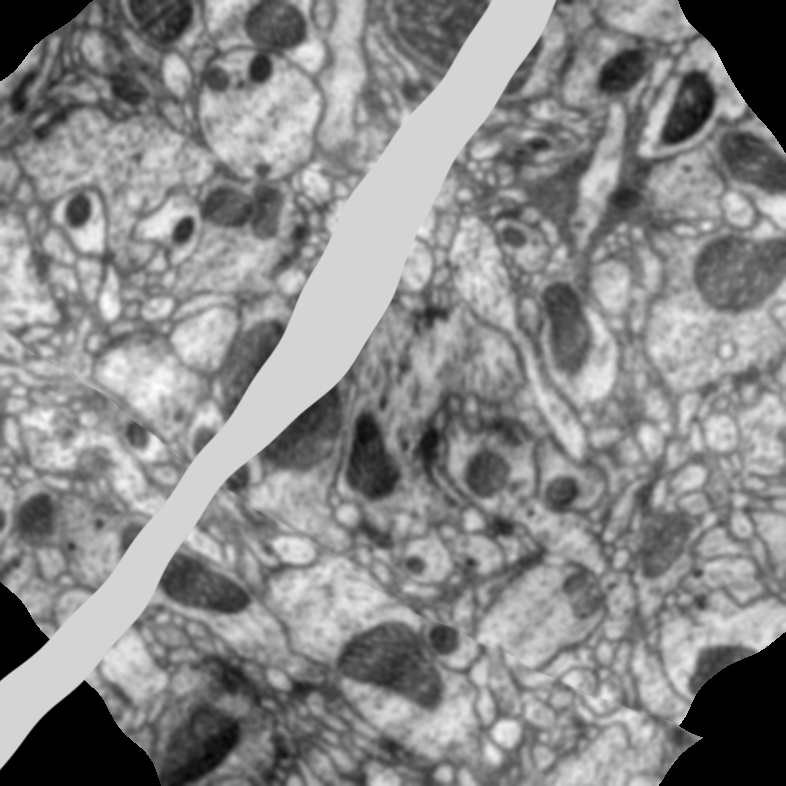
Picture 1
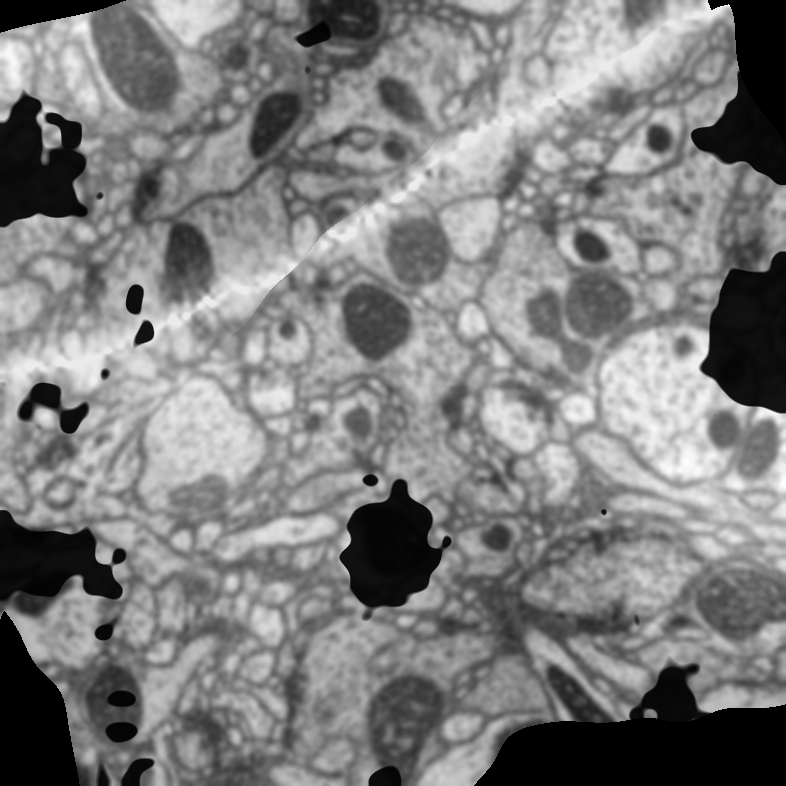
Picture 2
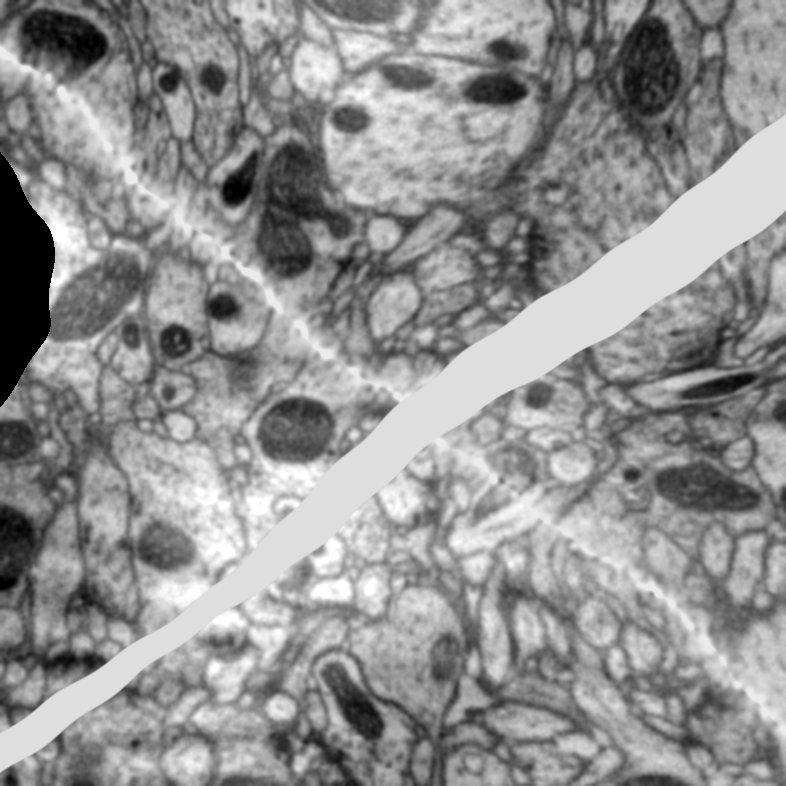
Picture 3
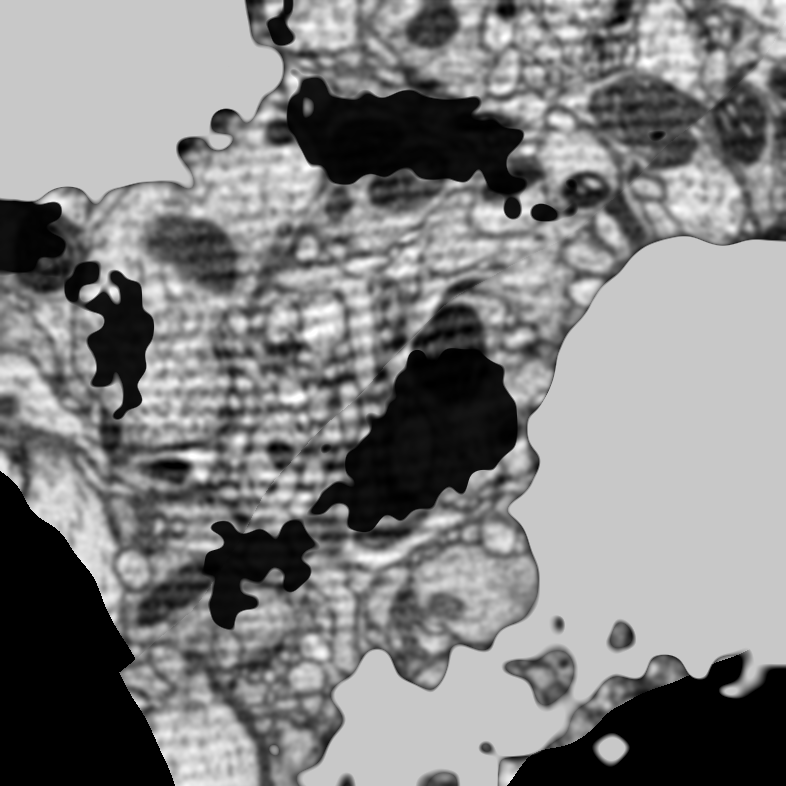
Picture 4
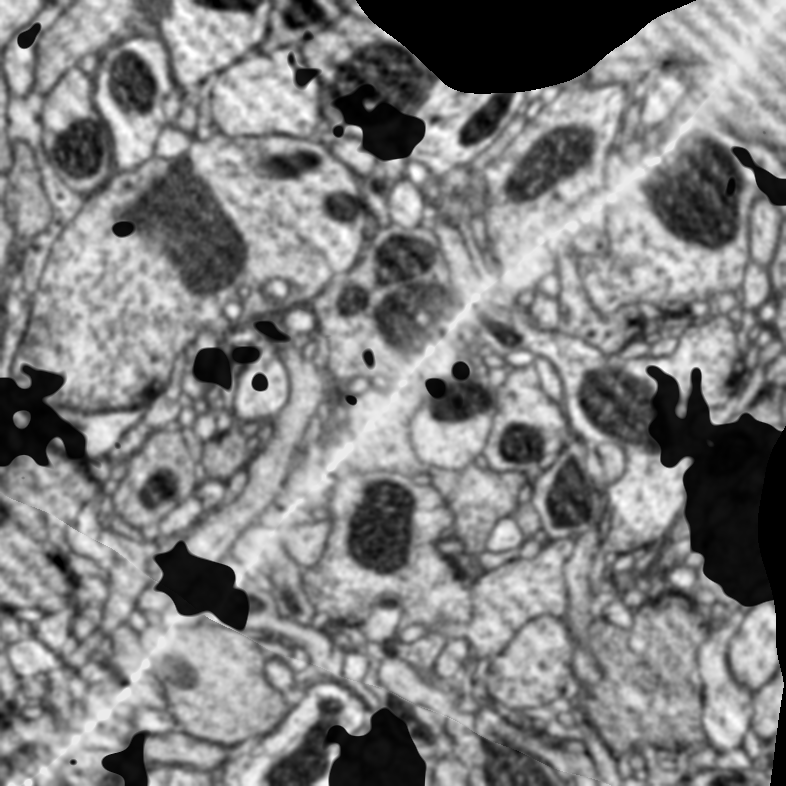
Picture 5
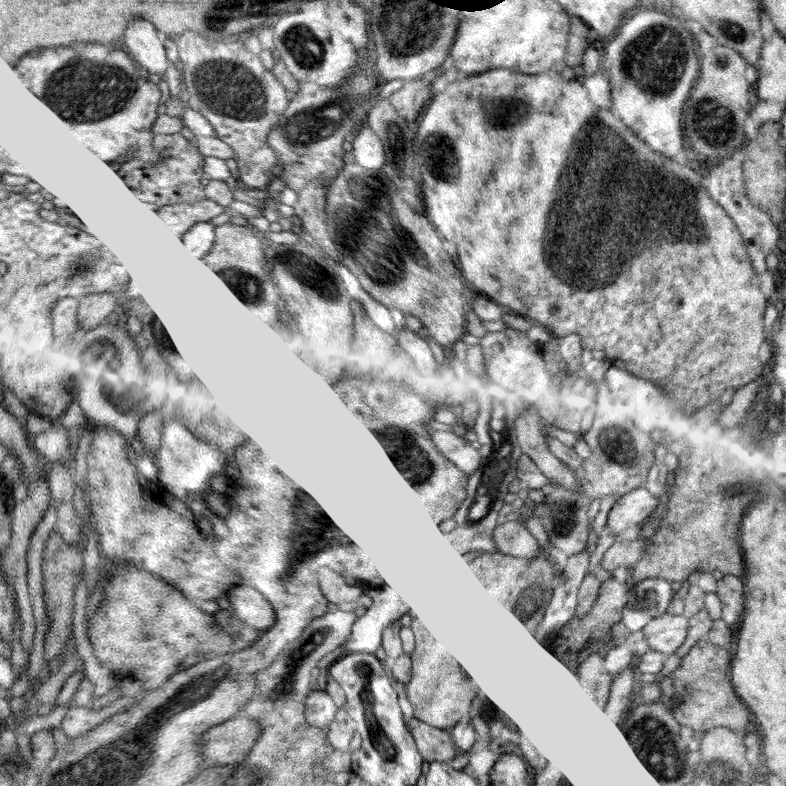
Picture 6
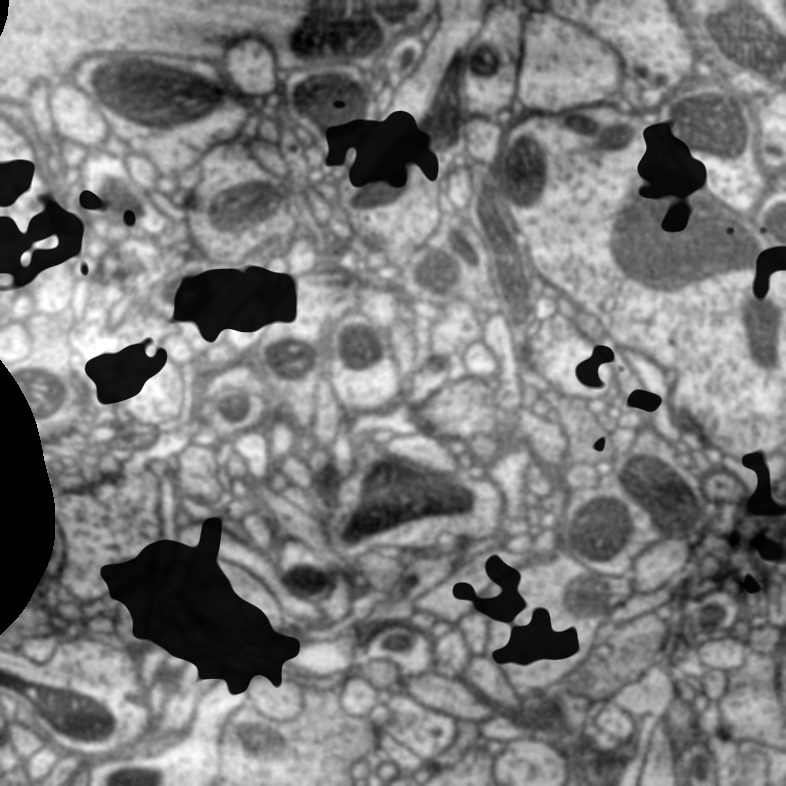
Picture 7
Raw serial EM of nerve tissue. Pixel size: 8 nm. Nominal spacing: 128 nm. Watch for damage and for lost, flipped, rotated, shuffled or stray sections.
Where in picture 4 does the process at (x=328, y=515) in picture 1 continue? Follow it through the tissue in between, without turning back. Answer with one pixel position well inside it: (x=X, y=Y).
(x=521, y=268)

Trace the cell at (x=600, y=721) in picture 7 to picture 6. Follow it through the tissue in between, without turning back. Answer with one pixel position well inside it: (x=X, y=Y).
(x=508, y=777)

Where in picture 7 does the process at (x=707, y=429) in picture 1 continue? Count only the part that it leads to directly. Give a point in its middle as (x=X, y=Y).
(x=727, y=653)

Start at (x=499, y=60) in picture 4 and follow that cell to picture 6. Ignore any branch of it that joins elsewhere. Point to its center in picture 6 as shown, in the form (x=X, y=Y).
(x=210, y=147)

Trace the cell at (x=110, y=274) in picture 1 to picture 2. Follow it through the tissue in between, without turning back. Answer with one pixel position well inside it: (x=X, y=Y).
(x=550, y=160)

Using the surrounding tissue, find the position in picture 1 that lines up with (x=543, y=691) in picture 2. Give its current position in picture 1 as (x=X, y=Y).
(x=678, y=158)

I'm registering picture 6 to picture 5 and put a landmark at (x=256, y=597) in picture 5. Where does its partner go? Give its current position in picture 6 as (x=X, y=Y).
(x=509, y=514)

